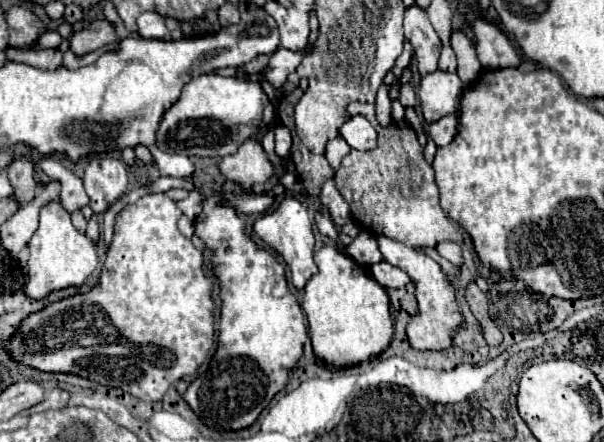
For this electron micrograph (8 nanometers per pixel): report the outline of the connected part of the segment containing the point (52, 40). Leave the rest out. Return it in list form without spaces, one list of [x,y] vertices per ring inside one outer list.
[[[49,31],[49,33],[41,35],[41,41],[37,43],[37,47],[35,47],[35,49],[47,49],[47,47],[57,49],[57,47],[61,45],[61,41],[63,41],[63,37],[61,37],[57,31]]]

